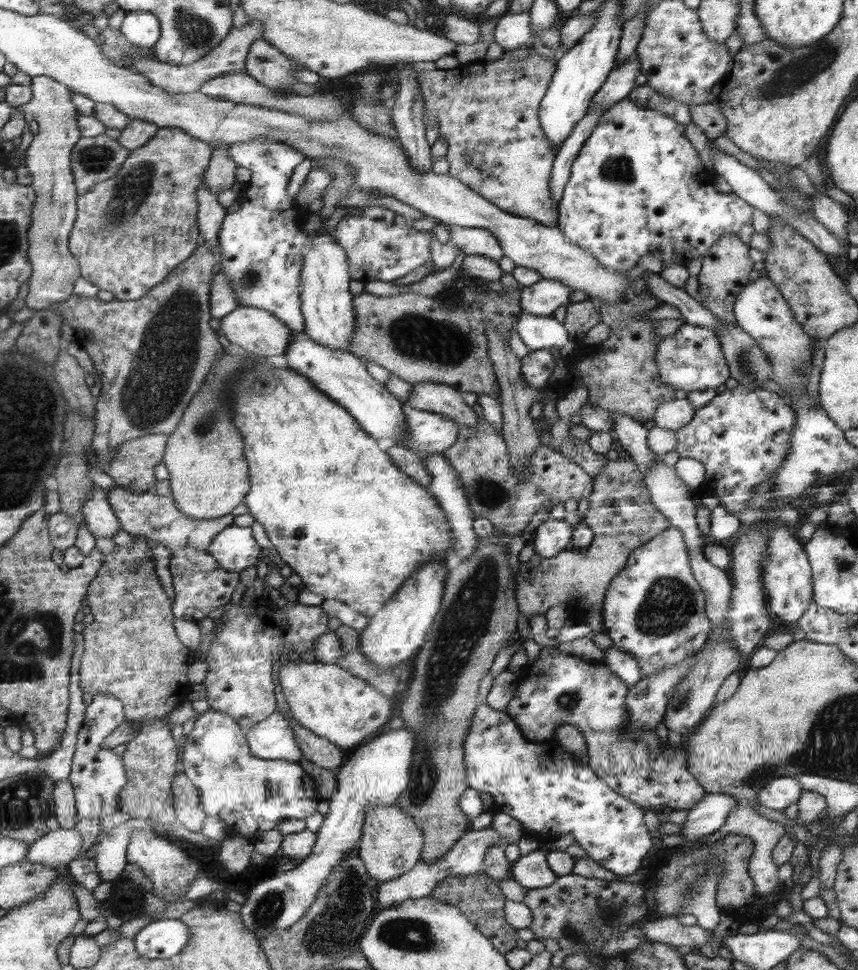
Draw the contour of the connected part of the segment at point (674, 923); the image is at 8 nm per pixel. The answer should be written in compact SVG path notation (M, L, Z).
M664 917L657 921L645 921L637 924L637 928L645 934L647 941L661 942L669 946L689 946L689 948L701 948L712 937L712 932L703 930L700 926L681 925L677 917Z

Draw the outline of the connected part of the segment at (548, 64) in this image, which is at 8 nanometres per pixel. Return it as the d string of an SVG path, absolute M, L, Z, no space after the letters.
M504 51L497 60L481 60L478 62L471 62L468 65L458 65L452 69L433 70L432 72L420 71L415 74L417 79L418 91L421 99L423 99L423 109L425 109L424 119L431 119L435 117L437 134L439 138L443 138L443 142L447 144L446 153L443 156L444 165L448 168L448 176L460 181L465 187L472 189L473 192L479 193L485 200L492 202L497 208L505 212L512 213L518 217L529 217L530 219L539 221L544 225L556 226L557 211L556 206L550 200L551 192L549 192L549 178L552 175L552 162L556 158L556 153L552 144L544 137L544 131L540 127L540 102L544 98L543 94L549 87L552 81L553 73L555 73L555 61L543 59L533 51L529 56L521 62L516 62L511 59L511 56Z

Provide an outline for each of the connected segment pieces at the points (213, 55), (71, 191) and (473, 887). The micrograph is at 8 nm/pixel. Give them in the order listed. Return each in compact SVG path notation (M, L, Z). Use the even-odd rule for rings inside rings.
M251 18L240 29L233 28L224 42L221 42L221 46L217 46L215 50L211 50L209 55L203 56L195 64L177 66L163 63L161 60L153 57L152 50L146 50L145 53L127 53L125 55L125 62L127 62L129 69L141 73L154 86L166 90L169 94L193 94L199 91L205 83L209 83L209 80L227 75L228 73L245 72L251 46L257 40L263 40L264 36L262 24L258 20L252 20Z
M37 76L32 78L32 100L21 108L15 108L17 112L24 112L39 125L39 131L35 135L33 144L28 150L26 165L33 176L32 188L37 192L36 206L33 209L33 224L29 233L29 256L32 260L34 273L28 282L29 293L25 297L25 306L37 311L48 312L53 304L64 303L74 295L76 282L82 277L80 262L70 251L70 234L78 217L78 187L72 167L72 150L75 144L83 137L78 127L77 116L79 116L73 102L71 102L71 89L61 85L57 80L49 76Z
M477 872L469 876L447 876L439 881L429 895L437 897L439 900L455 905L461 912L468 917L477 929L480 929L492 944L496 947L497 952L505 954L515 946L516 936L515 928L508 925L504 919L504 902L505 897L501 894L497 883L489 879L483 872Z

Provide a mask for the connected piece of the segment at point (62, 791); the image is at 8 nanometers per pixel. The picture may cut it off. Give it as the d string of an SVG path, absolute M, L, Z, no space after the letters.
M69 779L57 783L53 798L55 803L54 814L60 825L59 828L75 829L80 818L78 817L78 807L73 783Z

